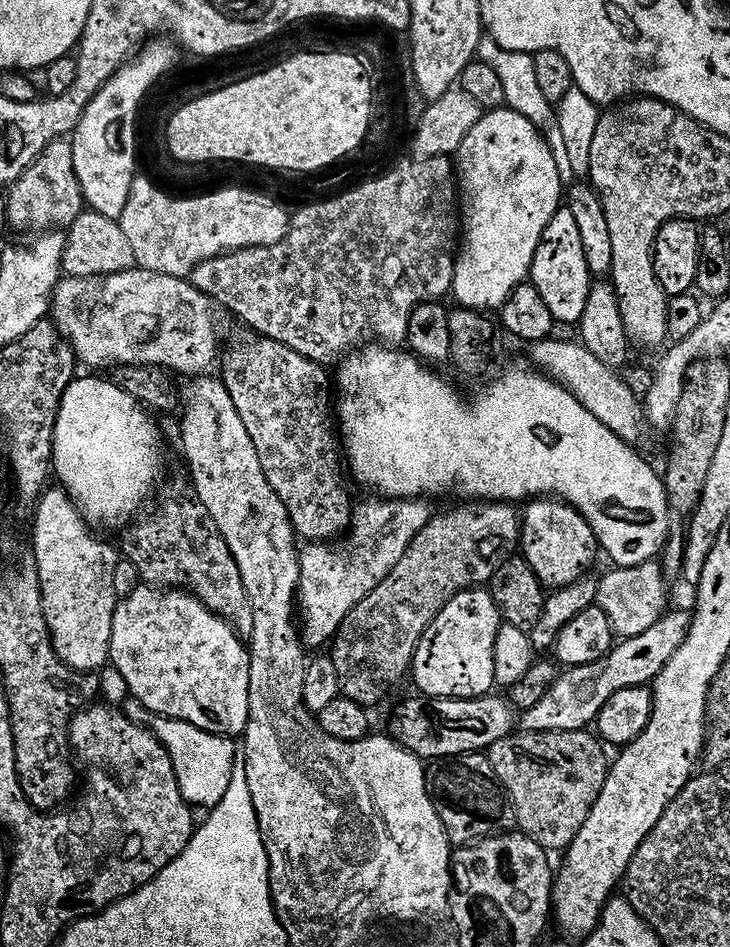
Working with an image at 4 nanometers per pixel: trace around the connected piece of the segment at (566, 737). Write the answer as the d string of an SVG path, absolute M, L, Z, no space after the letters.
M588 730L567 732L564 735L543 734L538 737L512 734L505 740L494 742L487 749L486 759L510 805L510 812L516 815L515 827L539 842L545 850L568 849L574 842L572 832L580 828L580 820L590 814L598 800L600 784L604 781L604 758L601 755L604 747L599 735Z

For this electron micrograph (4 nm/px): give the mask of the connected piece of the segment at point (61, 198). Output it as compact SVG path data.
M67 139L53 141L35 163L27 165L19 173L19 179L11 185L6 208L7 223L20 228L32 228L35 224L71 225L85 207L83 191L71 161L71 146Z

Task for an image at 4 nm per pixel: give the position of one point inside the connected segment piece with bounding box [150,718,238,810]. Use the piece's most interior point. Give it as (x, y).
(204, 763)

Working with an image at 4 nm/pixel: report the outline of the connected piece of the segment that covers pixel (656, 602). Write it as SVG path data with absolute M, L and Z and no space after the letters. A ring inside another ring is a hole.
M659 561L615 569L600 582L597 605L607 616L613 633L621 639L637 637L654 626L668 610L670 594ZM667 604L667 605L666 605Z

